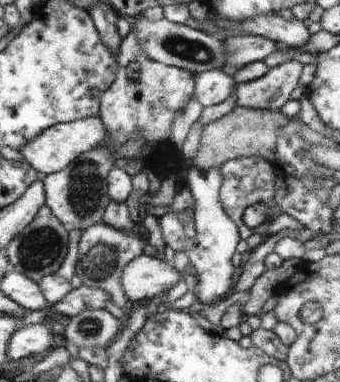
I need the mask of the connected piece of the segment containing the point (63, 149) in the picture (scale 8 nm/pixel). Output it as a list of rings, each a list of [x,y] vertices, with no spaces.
[[[99,115],[72,122],[61,122],[44,129],[38,136],[31,138],[20,147],[19,152],[23,156],[23,160],[36,172],[49,175],[66,168],[76,157],[87,150],[92,150],[101,142],[108,141],[106,131],[107,129]]]

